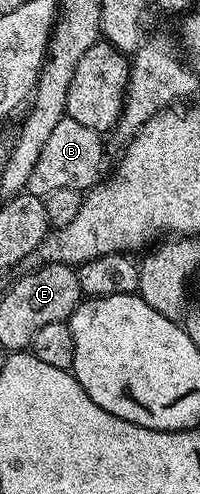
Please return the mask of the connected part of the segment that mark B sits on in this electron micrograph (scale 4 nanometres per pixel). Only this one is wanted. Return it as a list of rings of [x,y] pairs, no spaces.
[[[64,116],[50,131],[50,139],[46,139],[46,145],[42,147],[37,162],[34,163],[34,171],[30,171],[27,192],[36,197],[43,197],[45,193],[55,189],[87,191],[93,188],[101,180],[100,168],[104,165],[104,147],[100,141],[101,134]]]

